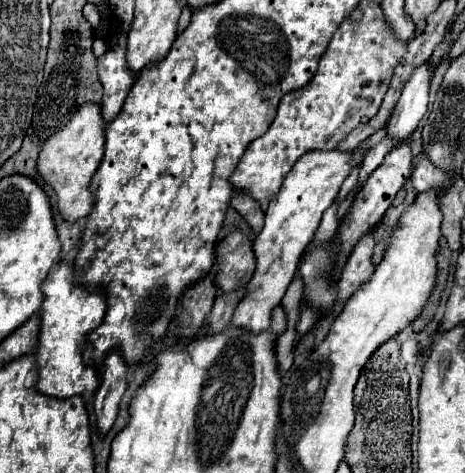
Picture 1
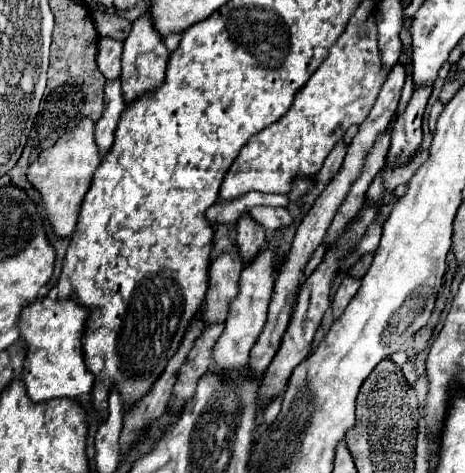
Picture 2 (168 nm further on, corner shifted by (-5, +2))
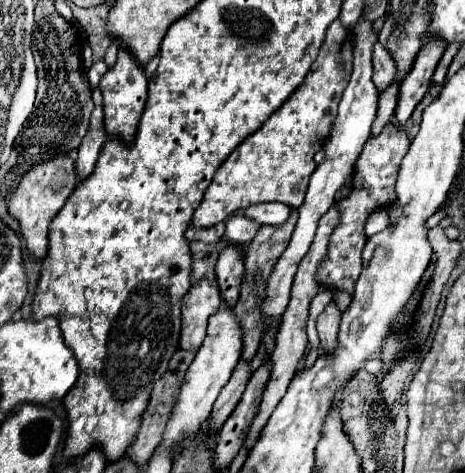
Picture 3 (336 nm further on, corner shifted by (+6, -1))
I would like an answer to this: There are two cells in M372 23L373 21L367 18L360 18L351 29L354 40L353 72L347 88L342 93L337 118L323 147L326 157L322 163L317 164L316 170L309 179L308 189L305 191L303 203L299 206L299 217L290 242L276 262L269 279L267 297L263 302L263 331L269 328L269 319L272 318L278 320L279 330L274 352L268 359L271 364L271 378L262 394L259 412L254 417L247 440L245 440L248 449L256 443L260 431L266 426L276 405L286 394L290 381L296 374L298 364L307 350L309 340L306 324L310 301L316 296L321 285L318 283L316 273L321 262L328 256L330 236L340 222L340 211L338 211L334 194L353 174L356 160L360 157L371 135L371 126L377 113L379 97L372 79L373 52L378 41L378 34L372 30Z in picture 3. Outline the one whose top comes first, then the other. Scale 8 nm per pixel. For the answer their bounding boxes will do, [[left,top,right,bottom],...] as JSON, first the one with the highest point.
[[263,18,379,331],[245,203,340,449]]

